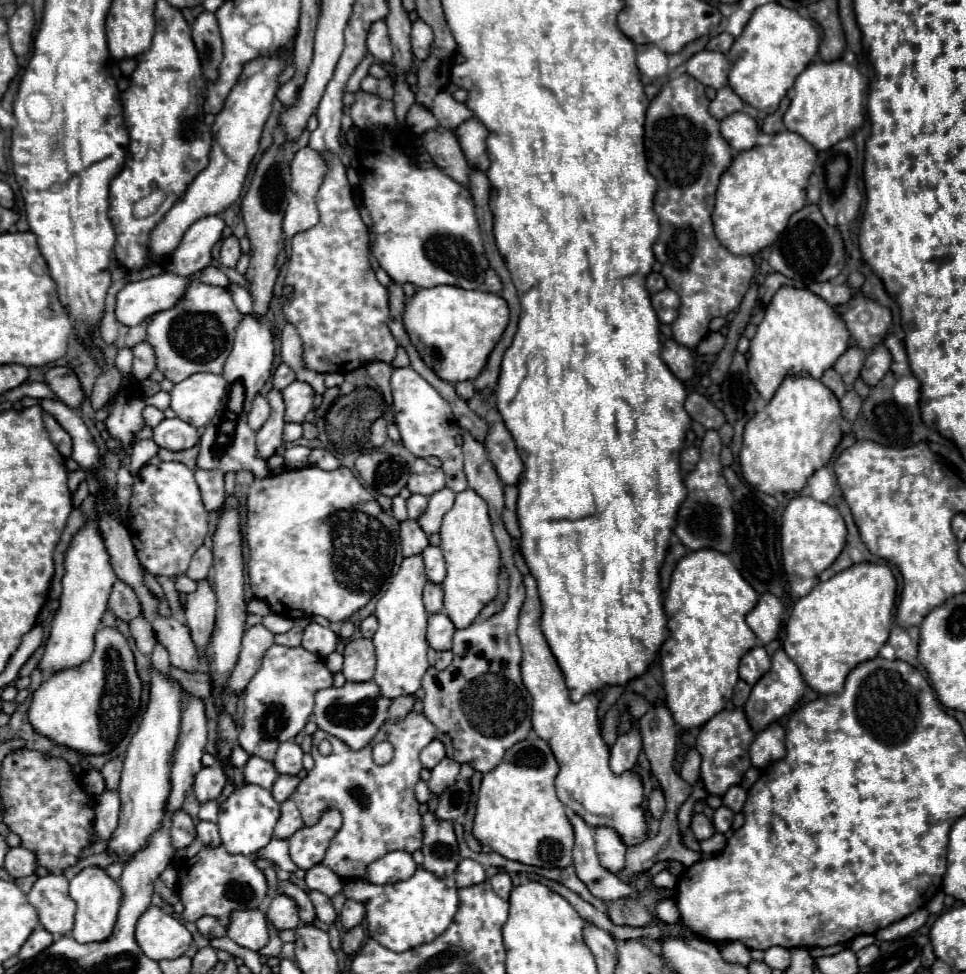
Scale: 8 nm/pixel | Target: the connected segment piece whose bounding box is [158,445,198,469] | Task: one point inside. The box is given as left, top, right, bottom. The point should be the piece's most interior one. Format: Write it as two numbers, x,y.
188,456

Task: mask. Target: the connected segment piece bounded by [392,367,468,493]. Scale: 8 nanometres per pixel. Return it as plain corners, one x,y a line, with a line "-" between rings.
402,367
392,371
392,397
394,397
394,421
396,427
400,429
402,445
416,457
424,457
424,455
438,457
444,465
446,487
450,487
456,493
468,489
467,478
464,475
463,451
454,441
460,427
452,415
450,405
412,367

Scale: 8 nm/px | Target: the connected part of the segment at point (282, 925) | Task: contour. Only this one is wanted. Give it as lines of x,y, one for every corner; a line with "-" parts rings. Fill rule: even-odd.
280,893
278,897
272,899
268,911
266,911
266,919
278,929
296,929
300,925
300,917
298,917
298,907
296,903
286,897
284,893

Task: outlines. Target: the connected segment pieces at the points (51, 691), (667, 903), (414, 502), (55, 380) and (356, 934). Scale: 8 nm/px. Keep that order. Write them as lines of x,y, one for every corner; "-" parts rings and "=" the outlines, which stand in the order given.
112,627
96,633
96,647
88,661
52,673
32,695
28,717
32,727
70,749
84,753
110,751
128,731
140,707
142,683
136,675
134,655
126,637
=
664,899
664,901
658,901
654,907
652,907
652,913
654,917
662,919
664,923
672,925
680,919
680,913
678,913
678,907
674,903
674,899
=
412,495
406,503
408,503
408,515
410,515
410,519
418,519
426,511
428,497
424,497
424,495
=
50,367
44,375
44,381
54,391
54,395
58,395
58,399
62,399
68,407
72,409
80,407
84,395
78,377
70,367
=
362,925
346,931
346,933
344,933
344,939
342,939
342,951
344,951
346,955
356,953
356,951
362,947
364,939
366,939
366,933
364,933
364,927
362,927

